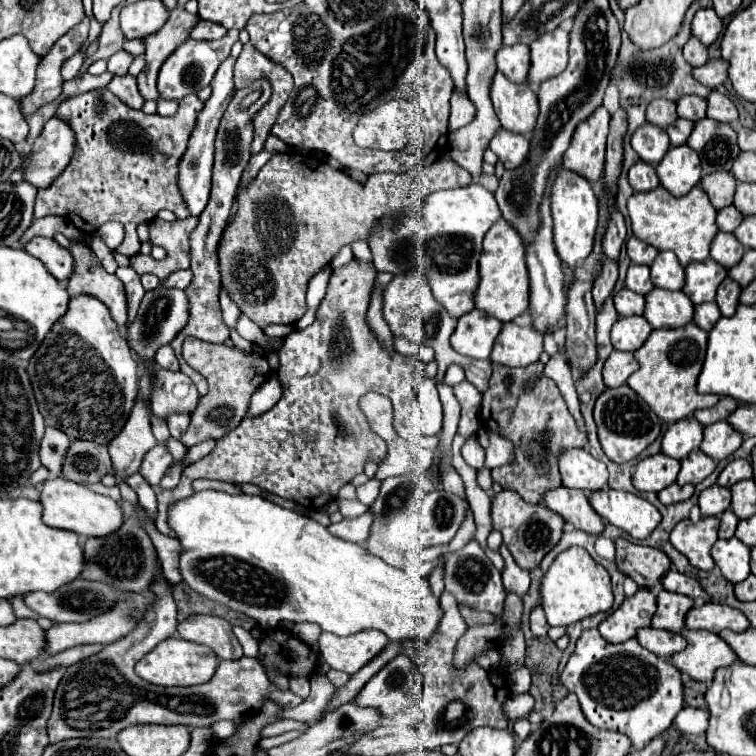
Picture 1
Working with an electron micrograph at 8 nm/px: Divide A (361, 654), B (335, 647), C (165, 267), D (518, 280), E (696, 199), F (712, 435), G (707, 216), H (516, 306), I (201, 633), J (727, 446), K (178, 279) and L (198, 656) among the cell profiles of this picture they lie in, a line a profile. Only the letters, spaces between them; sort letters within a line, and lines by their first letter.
A B
C
D H
E G
F J
I
K
L

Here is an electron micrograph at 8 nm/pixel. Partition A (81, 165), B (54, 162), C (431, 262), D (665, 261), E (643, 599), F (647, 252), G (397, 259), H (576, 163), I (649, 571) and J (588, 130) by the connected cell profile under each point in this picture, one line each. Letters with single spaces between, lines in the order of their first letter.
A
B
C G
D
E
F
H J
I

